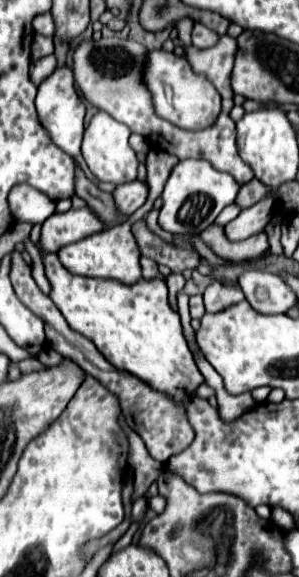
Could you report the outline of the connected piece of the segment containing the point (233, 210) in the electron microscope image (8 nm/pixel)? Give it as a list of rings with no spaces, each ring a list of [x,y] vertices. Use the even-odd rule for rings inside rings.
[[[233,203],[233,205],[229,205],[229,207],[225,207],[223,211],[221,211],[221,215],[217,217],[217,225],[227,225],[229,221],[233,221],[237,215],[241,213],[241,207],[237,205],[237,203]]]

